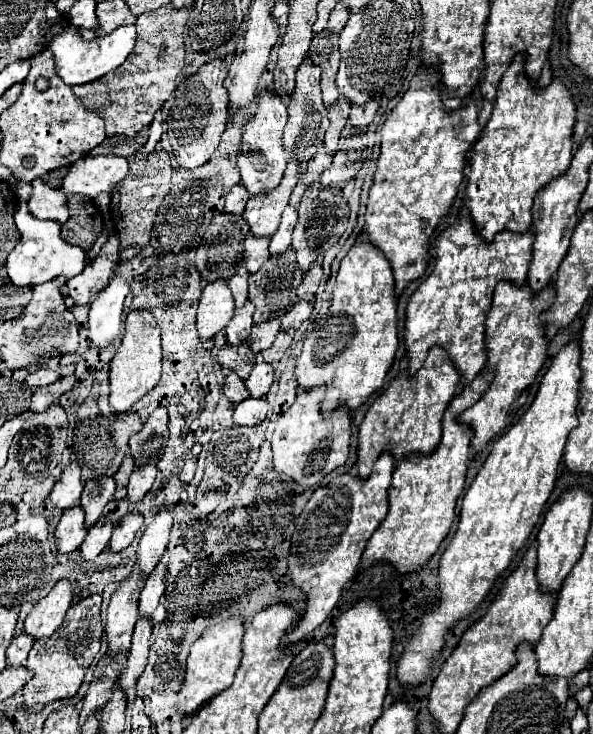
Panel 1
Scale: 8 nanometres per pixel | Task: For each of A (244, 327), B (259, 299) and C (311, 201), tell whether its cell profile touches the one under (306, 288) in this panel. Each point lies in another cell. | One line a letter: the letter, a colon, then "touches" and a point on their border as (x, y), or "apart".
A: apart
B: touches (299, 285)
C: touches (311, 264)

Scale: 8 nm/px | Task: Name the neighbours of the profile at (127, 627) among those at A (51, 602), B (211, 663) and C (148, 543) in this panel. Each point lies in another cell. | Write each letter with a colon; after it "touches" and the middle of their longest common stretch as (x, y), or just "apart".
A: apart
B: apart
C: touches (139, 573)

